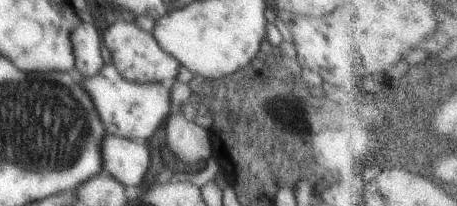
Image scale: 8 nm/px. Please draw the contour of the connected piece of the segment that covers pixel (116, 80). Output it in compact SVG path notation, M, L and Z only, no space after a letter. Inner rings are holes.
M105 63L105 69L101 69L99 73L91 75L91 77L83 77L83 87L87 89L85 95L89 95L89 99L93 99L97 115L101 117L101 125L105 129L105 133L111 134L123 139L136 140L143 142L150 139L157 129L163 128L163 121L170 115L171 97L169 97L169 86L164 83L133 83L125 79L118 69L115 69L113 63Z

